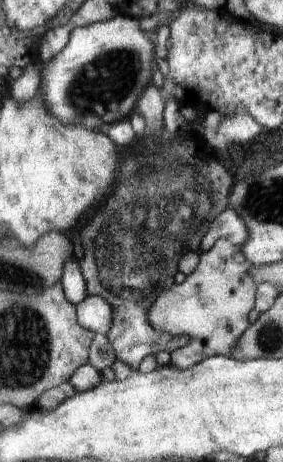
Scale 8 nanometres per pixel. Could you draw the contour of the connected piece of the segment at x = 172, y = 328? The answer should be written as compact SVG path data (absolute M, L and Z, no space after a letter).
M219 239L213 247L200 256L197 268L186 276L185 282L182 284L175 283L158 296L148 312L151 324L156 329L175 336L191 337L191 342L171 353L170 363L172 365L181 370L191 369L198 362L205 361L209 357L217 355L229 357L234 352L242 335L251 326L248 316L256 307L255 281L250 273L251 268L253 268L253 264L244 255L241 245L236 245L227 239Z

